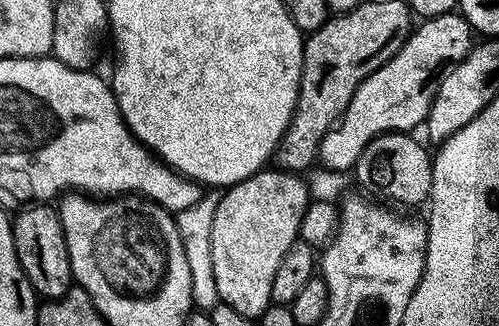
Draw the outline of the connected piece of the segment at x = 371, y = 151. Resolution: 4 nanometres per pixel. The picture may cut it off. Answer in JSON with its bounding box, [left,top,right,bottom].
[355,132,433,206]

